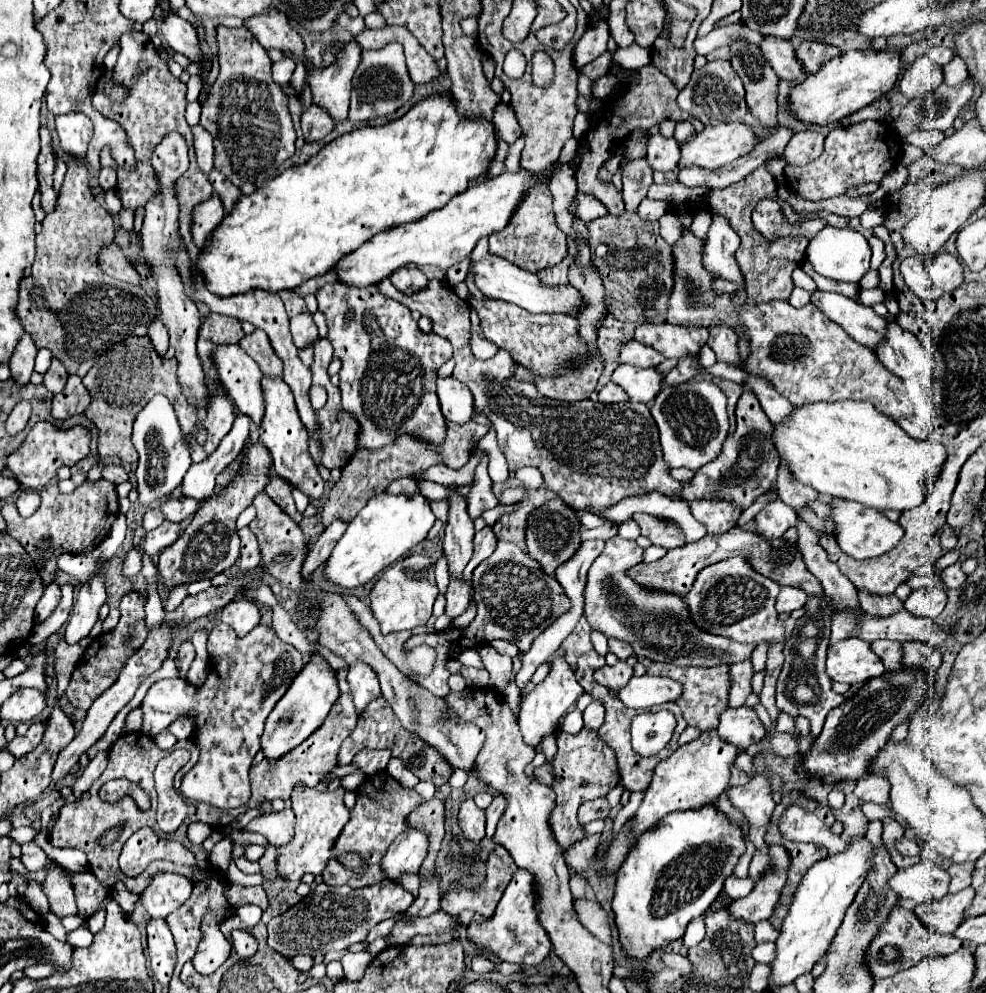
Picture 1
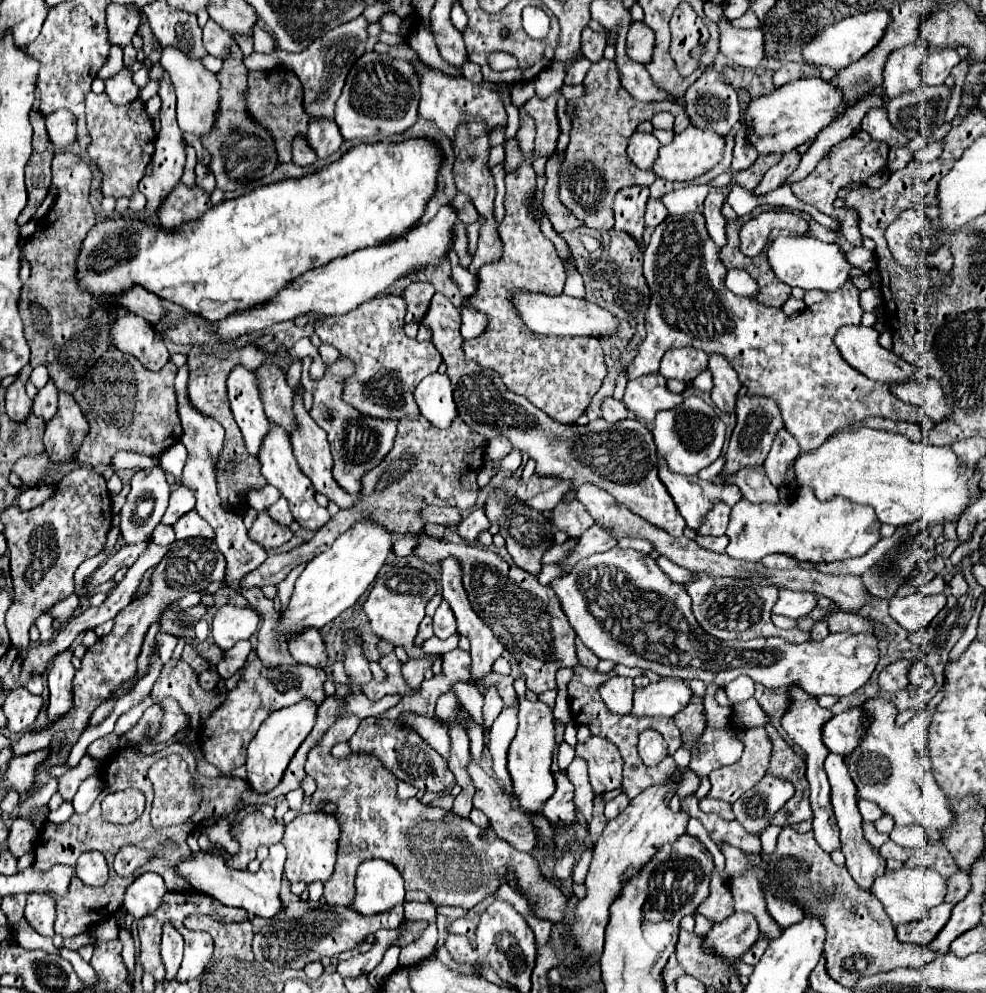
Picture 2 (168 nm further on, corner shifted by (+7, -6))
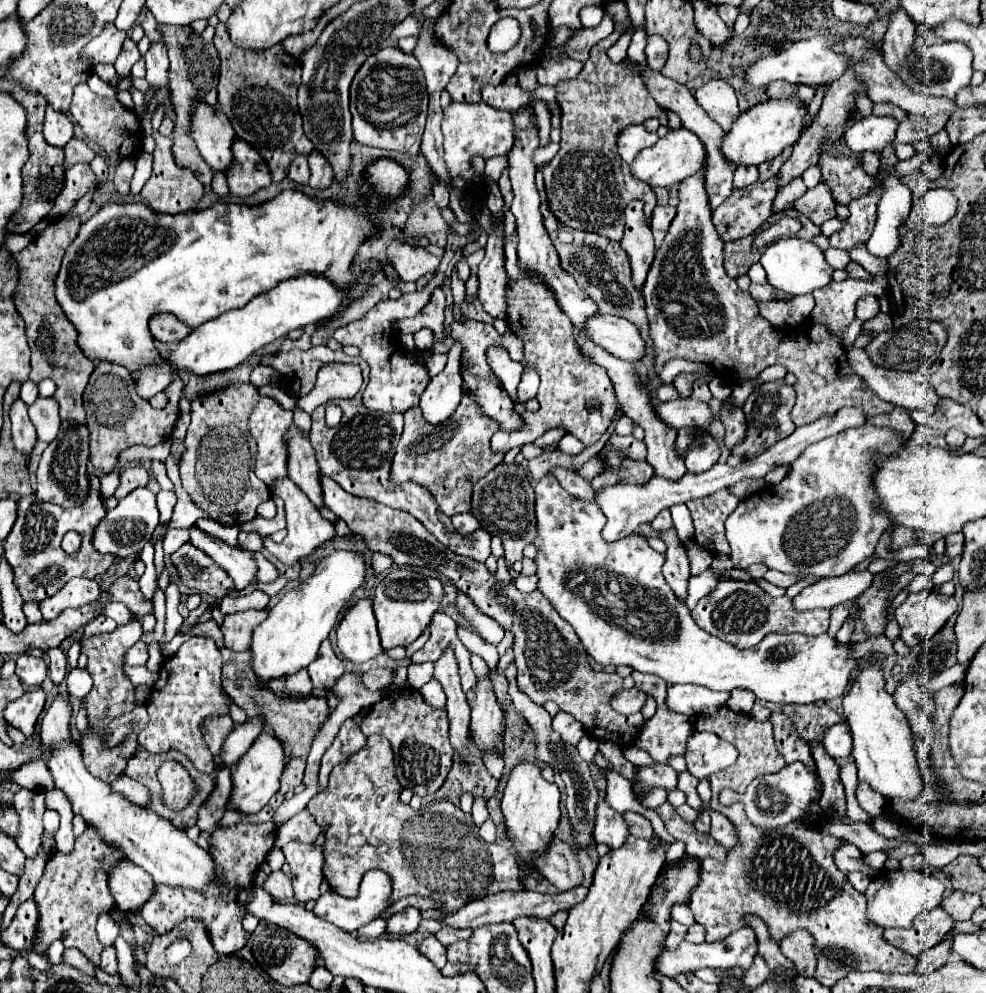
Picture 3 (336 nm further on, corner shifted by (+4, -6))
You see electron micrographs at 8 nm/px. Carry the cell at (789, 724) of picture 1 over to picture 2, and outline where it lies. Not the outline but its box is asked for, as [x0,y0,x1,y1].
[825,753,885,889]

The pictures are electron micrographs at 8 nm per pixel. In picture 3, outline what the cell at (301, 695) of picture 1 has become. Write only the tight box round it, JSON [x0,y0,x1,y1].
[230,731,286,813]

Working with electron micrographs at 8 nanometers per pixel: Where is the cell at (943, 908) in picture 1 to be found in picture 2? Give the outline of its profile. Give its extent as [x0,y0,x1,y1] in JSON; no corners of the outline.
[895,903,953,947]

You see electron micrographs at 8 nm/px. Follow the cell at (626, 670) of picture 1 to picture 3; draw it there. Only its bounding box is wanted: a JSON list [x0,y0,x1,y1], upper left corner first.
[610,687,646,715]

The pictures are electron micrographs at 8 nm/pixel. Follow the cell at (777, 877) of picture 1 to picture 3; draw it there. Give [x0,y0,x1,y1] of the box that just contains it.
[658,927,756,977]

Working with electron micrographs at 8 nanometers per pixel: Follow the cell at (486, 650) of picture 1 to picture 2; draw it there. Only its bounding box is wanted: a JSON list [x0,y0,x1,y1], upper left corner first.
[481,673,517,707]

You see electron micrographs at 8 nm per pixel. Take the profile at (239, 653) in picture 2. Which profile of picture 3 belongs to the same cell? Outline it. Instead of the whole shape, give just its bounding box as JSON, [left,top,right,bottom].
[200,715,234,755]

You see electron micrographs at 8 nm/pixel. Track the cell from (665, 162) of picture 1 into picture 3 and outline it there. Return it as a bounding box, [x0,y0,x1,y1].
[618,125,658,163]

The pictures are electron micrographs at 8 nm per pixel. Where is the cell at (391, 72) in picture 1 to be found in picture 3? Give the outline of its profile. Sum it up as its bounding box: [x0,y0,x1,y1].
[350,47,428,155]

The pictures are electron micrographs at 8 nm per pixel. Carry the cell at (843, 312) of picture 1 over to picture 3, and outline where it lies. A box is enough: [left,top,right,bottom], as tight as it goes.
[848,347,940,415]

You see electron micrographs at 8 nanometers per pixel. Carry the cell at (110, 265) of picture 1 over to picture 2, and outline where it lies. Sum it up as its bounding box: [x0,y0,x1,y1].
[117,287,167,325]

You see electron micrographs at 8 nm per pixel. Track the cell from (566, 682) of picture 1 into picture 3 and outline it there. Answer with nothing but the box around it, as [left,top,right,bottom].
[502,761,560,863]

